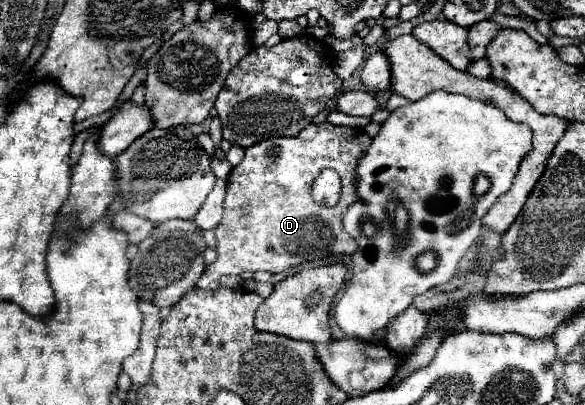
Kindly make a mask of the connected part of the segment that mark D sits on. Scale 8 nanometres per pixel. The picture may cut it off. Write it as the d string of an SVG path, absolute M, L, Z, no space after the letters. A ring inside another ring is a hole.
M330 122L310 124L294 138L266 138L256 146L246 150L244 160L232 168L228 176L228 190L224 200L224 218L220 226L214 230L218 238L218 260L206 266L204 276L196 282L198 288L216 290L220 288L220 278L224 274L242 274L242 272L284 272L292 266L298 266L308 260L318 260L326 256L338 254L354 254L356 240L344 230L342 214L346 208L356 202L356 166L360 156L366 152L370 144L370 136L364 130L348 128L348 126L332 126ZM324 168L334 168L342 178L342 194L336 206L326 208L312 200L310 186L318 172Z

